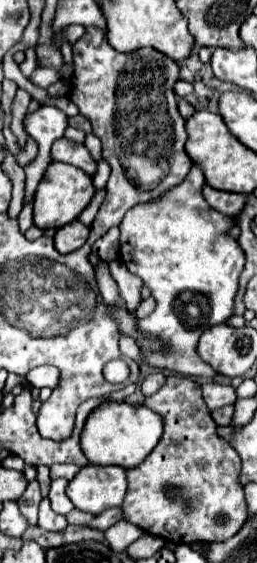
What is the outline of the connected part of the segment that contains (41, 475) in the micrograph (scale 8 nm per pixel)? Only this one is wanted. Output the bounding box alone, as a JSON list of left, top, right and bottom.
[37,467,51,497]

